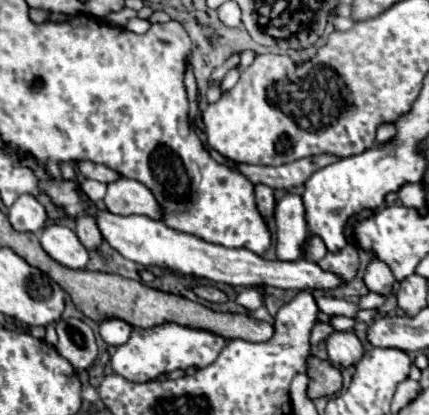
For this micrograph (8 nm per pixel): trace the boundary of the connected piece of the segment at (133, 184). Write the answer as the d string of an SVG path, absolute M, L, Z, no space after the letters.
M122 178L122 180L116 180L114 184L108 184L104 206L108 212L118 216L140 214L152 220L162 220L166 214L164 206L154 198L150 188L130 178Z

